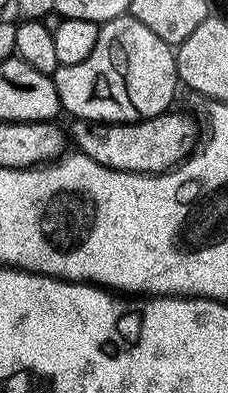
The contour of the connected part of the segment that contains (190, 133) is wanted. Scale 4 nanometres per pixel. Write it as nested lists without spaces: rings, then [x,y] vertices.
[[[169,111],[166,113],[160,113],[157,117],[151,117],[150,119],[146,119],[145,121],[128,121],[123,125],[122,123],[114,123],[113,121],[109,121],[107,123],[97,123],[95,121],[81,121],[79,119],[73,120],[72,124],[72,133],[70,129],[70,141],[72,141],[77,150],[83,153],[84,156],[89,157],[90,159],[94,159],[94,163],[98,163],[102,167],[106,167],[107,169],[113,169],[114,171],[126,171],[127,173],[164,173],[168,169],[175,169],[177,165],[180,164],[181,161],[186,160],[187,157],[191,157],[194,150],[197,148],[198,140],[196,141],[196,136],[199,135],[200,129],[196,126],[196,121],[192,117],[187,117],[184,113],[175,113],[175,111]]]

